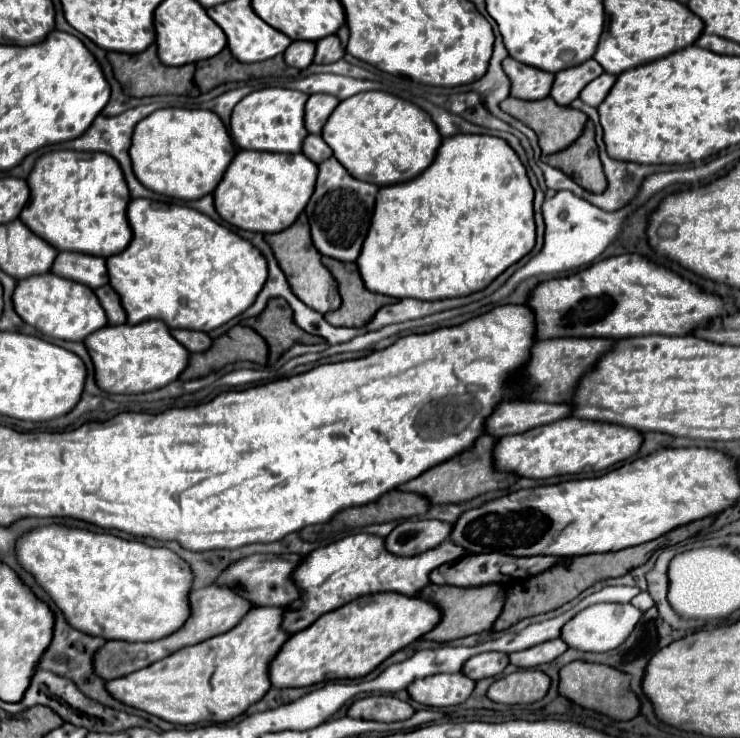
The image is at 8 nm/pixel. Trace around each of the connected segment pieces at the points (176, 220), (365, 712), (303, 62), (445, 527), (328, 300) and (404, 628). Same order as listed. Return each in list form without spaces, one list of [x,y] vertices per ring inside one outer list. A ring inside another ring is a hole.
[[[139,198],[129,202],[127,218],[133,228],[133,240],[121,254],[107,258],[107,270],[111,286],[121,296],[129,324],[163,320],[169,328],[211,332],[245,312],[251,302],[255,302],[259,290],[263,290],[263,282],[267,282],[267,260],[263,254],[259,254],[251,242],[217,224],[199,210]]]
[[[365,696],[351,704],[347,716],[379,722],[397,722],[407,720],[415,714],[413,706],[395,698],[395,696]]]
[[[297,40],[291,42],[291,46],[285,50],[285,62],[293,68],[307,68],[313,62],[315,56],[315,42],[307,42],[307,40]]]
[[[405,520],[385,538],[385,548],[395,556],[415,556],[423,550],[439,546],[449,538],[449,532],[451,524],[439,520]]]
[[[301,214],[297,218],[297,222],[293,226],[289,226],[287,230],[283,230],[283,232],[265,234],[265,240],[271,244],[277,260],[279,260],[279,266],[281,266],[283,274],[287,276],[287,282],[289,282],[293,294],[303,304],[307,304],[309,308],[313,308],[321,314],[327,314],[327,312],[337,310],[341,306],[341,298],[339,298],[339,292],[337,292],[335,278],[323,266],[321,254],[315,250],[315,246],[311,242],[311,230],[307,226],[307,216],[305,214]]]
[[[393,592],[369,594],[347,606],[323,614],[307,630],[293,634],[269,664],[273,688],[303,688],[329,680],[363,678],[393,652],[427,634],[441,614],[425,600]]]

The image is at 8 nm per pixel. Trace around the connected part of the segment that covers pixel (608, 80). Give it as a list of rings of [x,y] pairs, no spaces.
[[[601,74],[599,78],[595,78],[593,82],[589,82],[583,90],[581,90],[581,100],[593,108],[597,108],[609,94],[609,90],[613,88],[615,84],[615,76],[613,74]]]

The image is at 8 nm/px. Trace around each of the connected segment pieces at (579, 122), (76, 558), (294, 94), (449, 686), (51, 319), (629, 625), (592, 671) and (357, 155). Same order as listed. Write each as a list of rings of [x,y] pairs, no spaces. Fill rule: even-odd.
[[[507,98],[503,102],[501,110],[511,114],[513,118],[521,120],[531,130],[535,130],[543,154],[555,154],[555,152],[561,152],[567,146],[571,146],[579,138],[579,134],[583,132],[585,122],[587,122],[587,116],[583,112],[579,112],[575,108],[569,108],[569,106],[559,106],[553,98],[543,98],[543,100],[537,100],[537,102],[527,102],[527,100],[519,100],[519,98]]]
[[[49,524],[19,536],[15,542],[15,558],[23,570],[27,570],[49,594],[67,622],[71,622],[75,630],[83,630],[83,634],[101,636],[105,640],[151,642],[173,634],[189,616],[187,592],[193,576],[187,568],[187,562],[175,556],[175,552],[169,548],[147,546],[141,540],[125,540],[113,534],[91,532],[85,528]]]
[[[263,88],[245,96],[231,114],[231,134],[233,140],[243,150],[267,150],[267,152],[301,152],[303,138],[307,138],[305,130],[305,102],[307,94],[299,94],[299,90],[289,88]]]
[[[435,674],[421,680],[415,680],[407,692],[415,702],[425,706],[457,706],[465,702],[471,692],[475,690],[475,680],[467,678],[465,674]]]
[[[43,274],[43,276],[31,276],[27,280],[19,280],[13,294],[13,304],[15,304],[15,312],[27,324],[37,328],[45,336],[59,340],[81,342],[89,334],[109,324],[105,310],[99,306],[99,298],[89,286],[73,280],[65,280],[57,274]]]
[[[593,604],[573,616],[561,630],[561,638],[569,644],[569,648],[577,648],[583,652],[607,652],[621,646],[627,640],[627,634],[639,622],[639,614],[643,614],[633,604]]]
[[[571,662],[561,668],[559,672],[561,682],[559,682],[559,692],[567,696],[569,700],[577,702],[583,708],[591,708],[597,712],[603,712],[615,720],[631,720],[639,714],[641,702],[631,690],[631,676],[623,674],[611,666],[605,664],[593,664],[593,662]]]
[[[363,92],[355,94],[355,98],[341,100],[321,136],[351,176],[377,186],[391,186],[417,178],[435,160],[443,140],[425,110],[387,92]]]

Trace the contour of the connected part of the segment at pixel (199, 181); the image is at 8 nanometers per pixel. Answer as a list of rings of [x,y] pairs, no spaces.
[[[155,110],[135,126],[131,144],[133,170],[139,182],[157,194],[177,200],[199,200],[211,194],[221,182],[233,156],[235,148],[227,128],[211,110]]]

